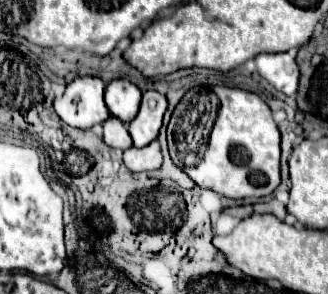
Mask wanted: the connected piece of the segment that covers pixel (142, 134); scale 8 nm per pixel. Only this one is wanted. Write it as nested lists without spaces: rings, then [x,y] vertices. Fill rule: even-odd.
[[[146,91],[144,93],[140,111],[134,117],[134,121],[130,121],[130,127],[128,127],[130,135],[132,135],[132,141],[134,141],[134,147],[146,147],[150,141],[156,139],[156,135],[162,127],[162,117],[166,113],[166,107],[168,107],[168,101],[158,91]],[[150,99],[158,101],[156,109],[148,107]]]

